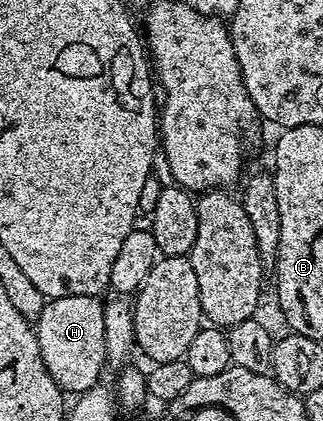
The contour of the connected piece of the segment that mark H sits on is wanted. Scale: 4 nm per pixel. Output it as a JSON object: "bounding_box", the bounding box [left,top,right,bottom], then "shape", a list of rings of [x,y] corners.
{"bounding_box":[36,295,108,394],"shape":[[[68,295],[47,300],[44,311],[40,311],[36,322],[40,355],[48,367],[48,375],[56,379],[63,394],[84,394],[103,380],[102,368],[108,365],[104,339],[105,310],[105,304],[98,297]]]}

